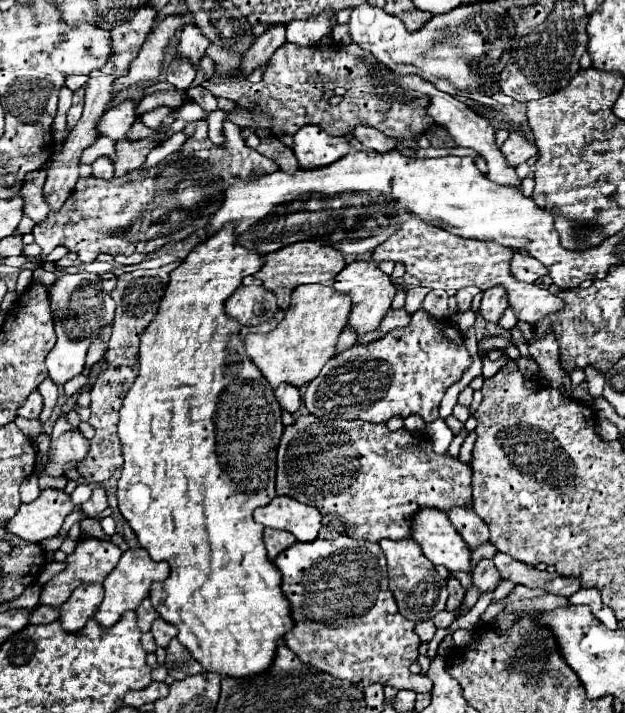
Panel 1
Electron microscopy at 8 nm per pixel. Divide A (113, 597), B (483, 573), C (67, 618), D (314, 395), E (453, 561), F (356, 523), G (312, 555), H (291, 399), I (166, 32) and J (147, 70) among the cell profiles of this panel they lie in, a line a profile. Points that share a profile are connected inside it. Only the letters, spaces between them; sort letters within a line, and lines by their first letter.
A
B
C
D
E
F
G
H
I J

